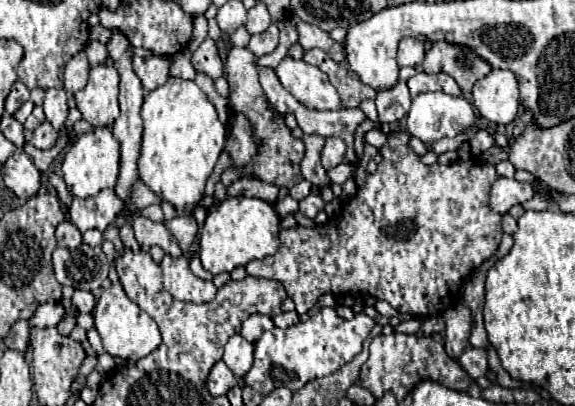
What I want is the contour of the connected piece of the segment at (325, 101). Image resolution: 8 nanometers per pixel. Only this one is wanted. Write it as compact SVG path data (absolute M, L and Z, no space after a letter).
M283 58L275 68L281 84L311 110L341 110L341 98L325 72L303 60Z

